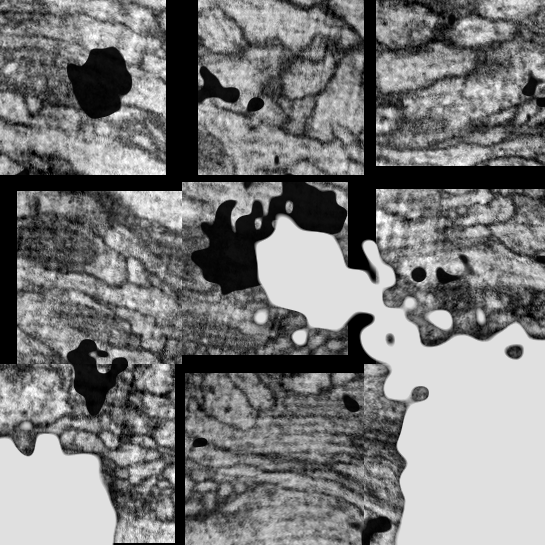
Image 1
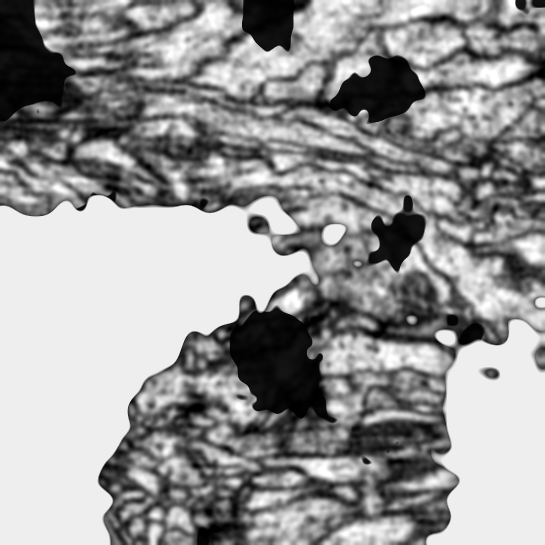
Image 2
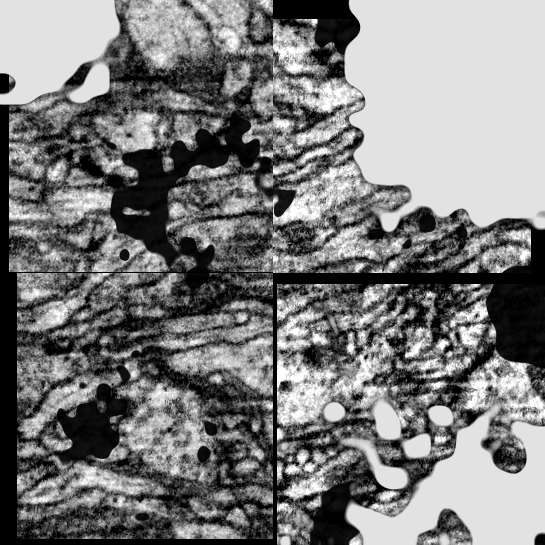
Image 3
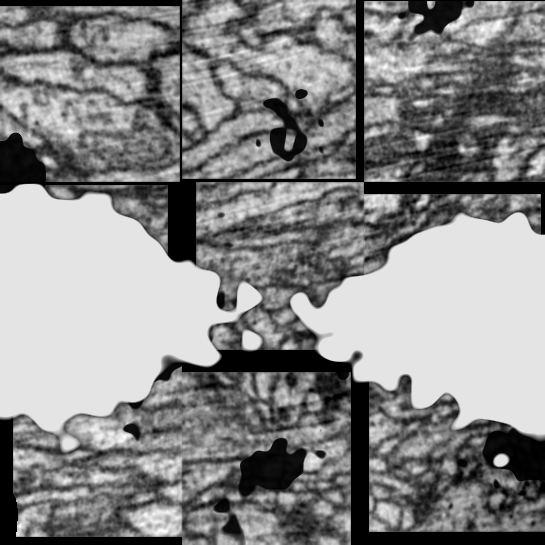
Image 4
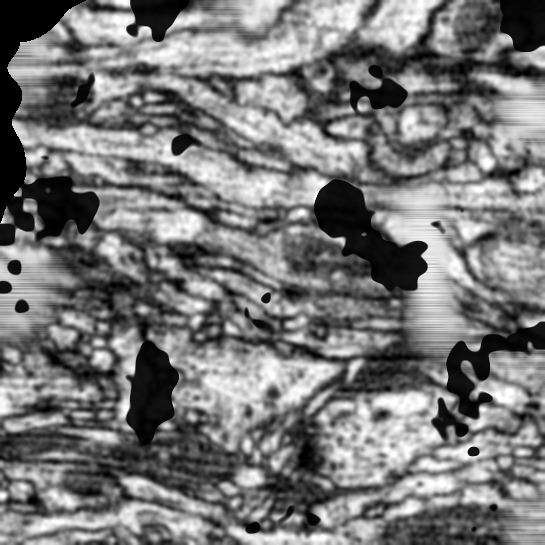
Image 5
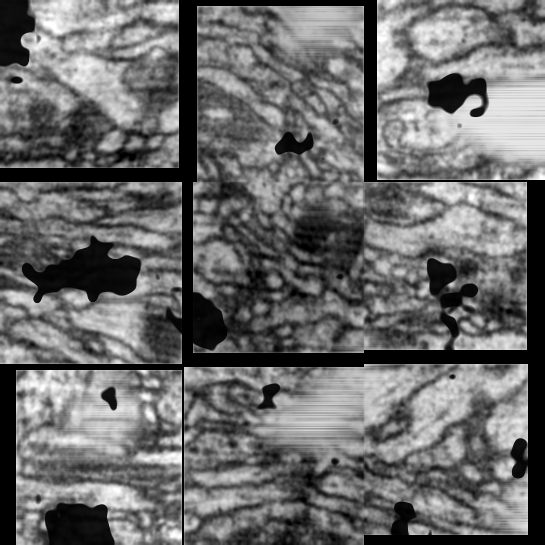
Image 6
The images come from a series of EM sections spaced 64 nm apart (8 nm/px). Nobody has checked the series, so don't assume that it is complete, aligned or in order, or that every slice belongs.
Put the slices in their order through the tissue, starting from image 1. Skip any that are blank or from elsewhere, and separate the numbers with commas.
1, 4, 2, 6, 3, 5

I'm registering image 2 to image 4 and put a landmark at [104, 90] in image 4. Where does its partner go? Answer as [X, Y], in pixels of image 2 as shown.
[429, 88]

